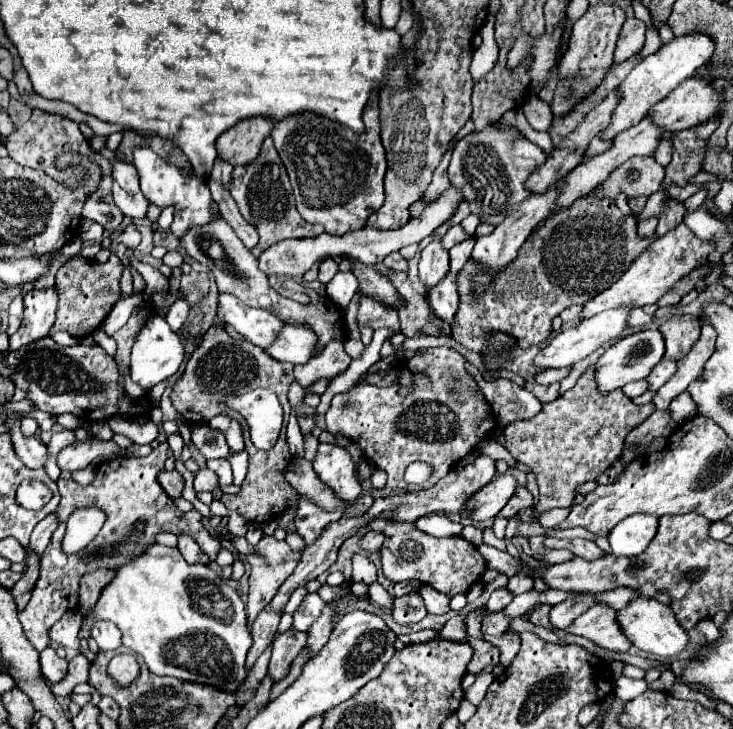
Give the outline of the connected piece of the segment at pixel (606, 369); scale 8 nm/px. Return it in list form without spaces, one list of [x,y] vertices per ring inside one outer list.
[[[647,328],[647,330],[641,330],[637,334],[621,338],[617,344],[609,346],[605,350],[605,354],[595,362],[599,390],[609,392],[609,390],[615,390],[615,388],[623,388],[629,382],[647,378],[651,374],[653,366],[663,358],[663,354],[665,354],[665,342],[663,342],[661,332],[655,330],[655,328]]]

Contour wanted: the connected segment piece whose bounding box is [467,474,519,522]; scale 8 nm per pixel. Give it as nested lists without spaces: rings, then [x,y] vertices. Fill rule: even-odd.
[[[499,474],[495,476],[495,480],[491,480],[485,488],[481,488],[471,500],[469,500],[469,508],[473,508],[471,512],[471,520],[473,522],[483,522],[489,518],[495,518],[501,508],[509,502],[509,498],[513,496],[513,492],[517,490],[517,480],[509,474]]]

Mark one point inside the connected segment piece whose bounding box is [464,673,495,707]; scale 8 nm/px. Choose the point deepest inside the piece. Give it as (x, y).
(476, 692)

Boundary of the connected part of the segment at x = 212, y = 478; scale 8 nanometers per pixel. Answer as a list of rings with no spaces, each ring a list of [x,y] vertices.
[[[205,468],[195,474],[195,492],[213,492],[219,486],[219,476]]]

